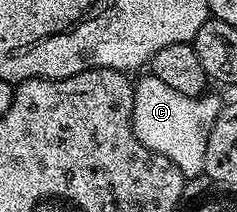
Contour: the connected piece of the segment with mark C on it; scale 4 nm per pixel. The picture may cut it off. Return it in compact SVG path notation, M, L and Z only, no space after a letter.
M144 74L134 81L133 110L131 111L131 129L137 139L149 150L169 158L173 166L183 173L184 177L204 175L205 150L207 139L217 122L221 103L212 94L186 96L177 94L170 86L165 86L161 78Z

